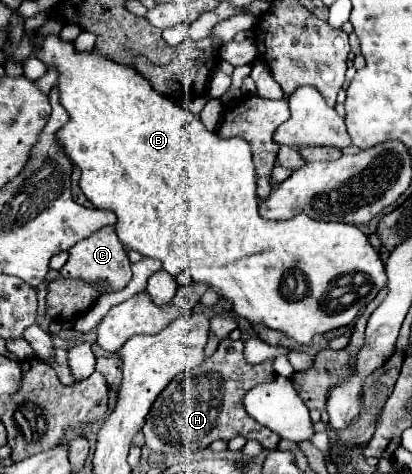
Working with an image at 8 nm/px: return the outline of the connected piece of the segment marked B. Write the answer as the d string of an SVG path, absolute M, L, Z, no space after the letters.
M48 36L44 40L44 46L38 52L38 58L42 62L46 62L48 66L54 64L60 70L60 78L58 78L60 100L62 100L62 106L70 114L70 122L58 132L58 138L64 144L68 158L72 162L76 162L82 170L80 188L96 208L112 210L118 216L118 222L114 228L116 228L116 234L124 246L140 252L142 256L160 260L162 268L172 276L178 276L182 270L188 270L192 274L194 282L206 284L208 288L216 290L226 302L230 302L234 316L238 316L250 324L264 324L272 330L280 330L282 334L296 340L298 344L310 344L316 334L324 336L326 332L348 326L350 322L356 320L356 316L360 312L360 300L372 300L376 296L376 292L382 290L382 286L386 286L384 264L360 228L356 228L352 224L312 220L306 214L298 214L290 220L266 220L260 216L260 198L256 196L256 186L258 186L256 166L252 160L250 144L244 138L238 138L238 136L220 138L216 132L206 130L202 120L198 116L194 116L192 112L184 110L184 106L174 104L174 102L166 100L164 96L160 96L150 86L150 82L146 78L142 78L138 72L134 72L132 68L126 68L116 62L106 62L106 58L100 58L100 54L92 54L92 52L76 54L74 44L62 42L58 36Z

